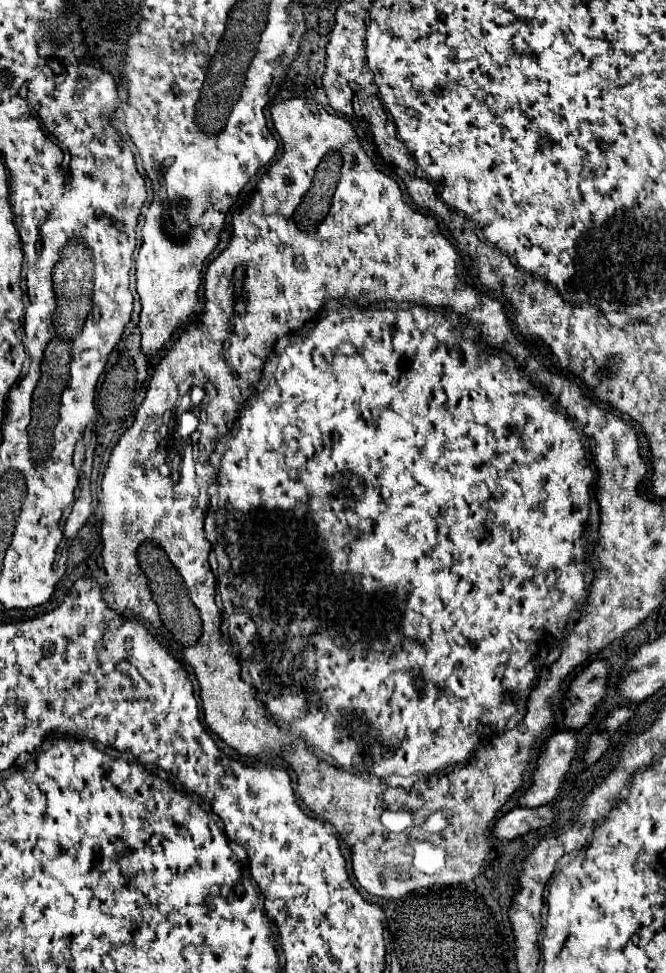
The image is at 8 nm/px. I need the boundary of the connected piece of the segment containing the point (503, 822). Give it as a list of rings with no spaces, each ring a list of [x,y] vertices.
[[[514,807],[504,817],[500,817],[492,829],[492,835],[498,839],[516,839],[528,831],[546,827],[554,821],[554,811],[550,807]]]

